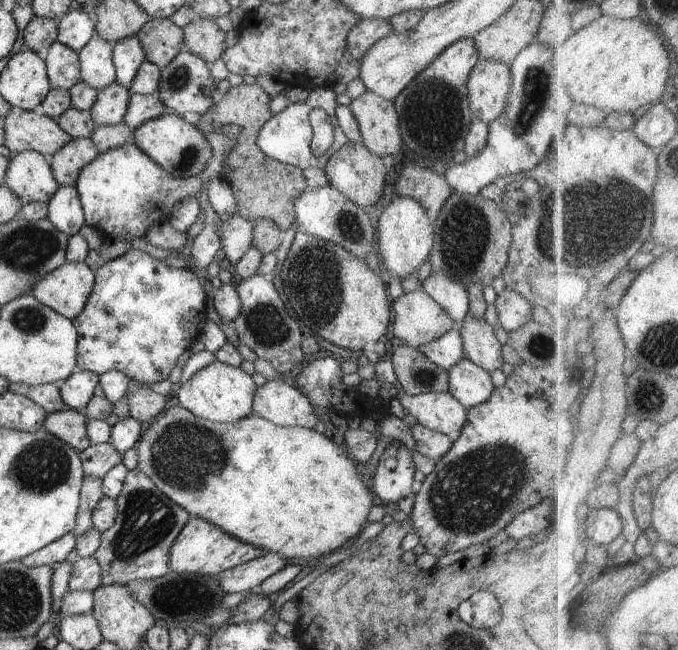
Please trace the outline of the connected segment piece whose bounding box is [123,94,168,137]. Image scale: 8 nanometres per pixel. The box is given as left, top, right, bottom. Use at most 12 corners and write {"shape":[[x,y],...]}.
{"shape":[[131,94],[123,122],[134,137],[144,122],[165,115],[158,96]]}

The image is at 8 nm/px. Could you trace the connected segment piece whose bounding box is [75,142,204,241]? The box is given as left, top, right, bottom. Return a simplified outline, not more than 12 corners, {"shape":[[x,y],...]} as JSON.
{"shape":[[132,144],[98,153],[75,186],[85,224],[143,238],[200,175],[174,178]]}

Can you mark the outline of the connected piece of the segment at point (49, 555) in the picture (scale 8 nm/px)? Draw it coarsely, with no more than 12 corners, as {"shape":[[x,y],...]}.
{"shape":[[68,533],[24,556],[30,568],[71,558],[76,537]]}

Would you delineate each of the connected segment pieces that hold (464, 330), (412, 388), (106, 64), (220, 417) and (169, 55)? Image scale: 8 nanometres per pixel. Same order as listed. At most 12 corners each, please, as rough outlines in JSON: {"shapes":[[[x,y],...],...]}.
{"shapes":[[[466,316],[458,327],[464,356],[488,373],[502,368],[492,325]],[[408,345],[391,361],[409,395],[449,392],[447,370]],[[95,32],[77,52],[81,80],[98,91],[117,80],[110,42]],[[215,361],[180,390],[194,416],[233,423],[252,413],[256,387],[240,367]],[[170,18],[137,32],[148,62],[166,66],[184,49],[184,30]]]}

